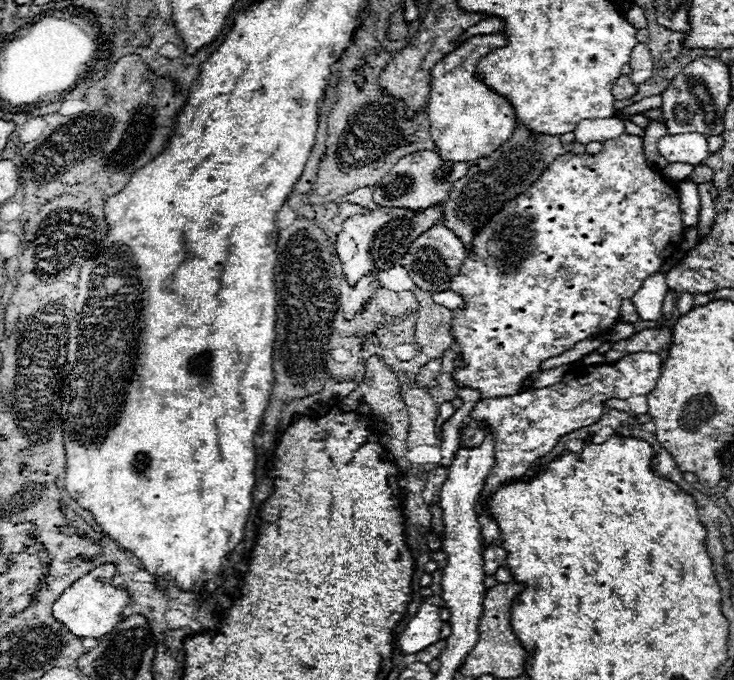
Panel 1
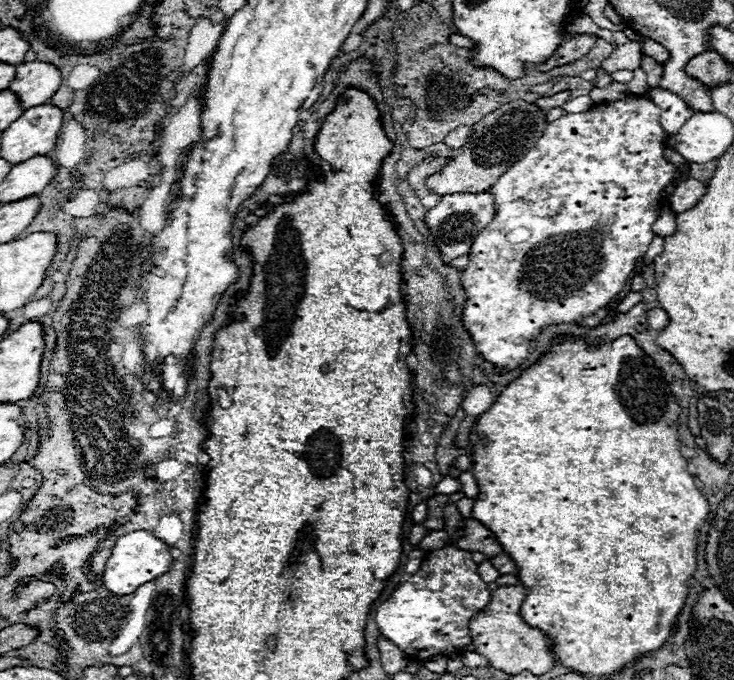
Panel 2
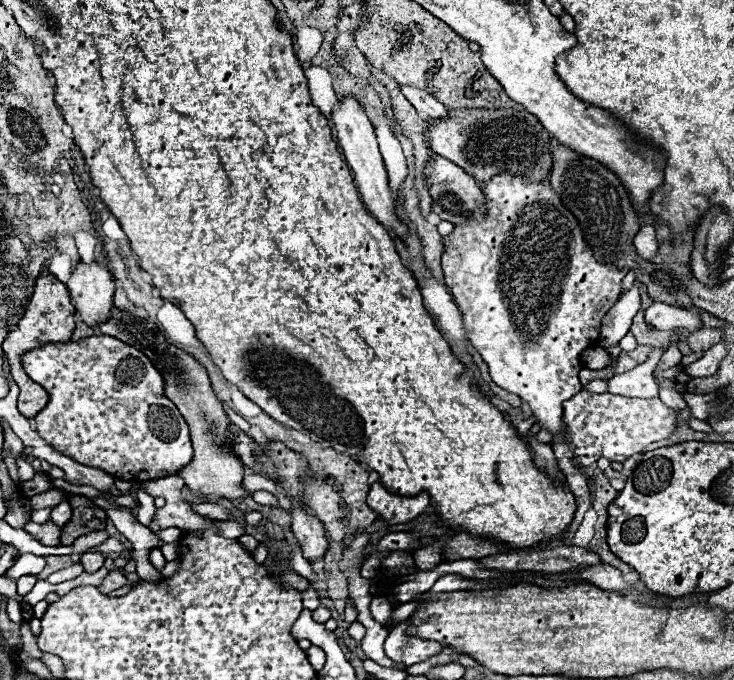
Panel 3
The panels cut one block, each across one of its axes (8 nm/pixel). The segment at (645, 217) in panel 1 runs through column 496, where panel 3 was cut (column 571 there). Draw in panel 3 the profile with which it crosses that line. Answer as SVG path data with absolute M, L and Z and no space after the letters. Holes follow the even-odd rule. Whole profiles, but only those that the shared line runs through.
M500 172L492 180L480 182L480 188L482 188L482 194L486 198L486 214L474 212L472 218L466 224L456 226L444 238L444 254L442 254L444 280L446 280L446 286L450 288L450 292L454 296L454 302L458 304L458 308L462 312L462 322L464 322L464 328L468 332L468 338L470 338L472 346L480 352L480 356L484 358L484 362L488 364L492 380L500 388L504 388L504 390L508 390L512 394L518 394L524 402L528 402L530 408L532 408L532 412L534 412L534 416L536 416L536 422L542 428L548 428L554 434L554 438L556 438L562 432L562 428L564 428L562 426L562 402L568 400L568 398L572 398L576 392L582 390L582 384L578 380L578 372L582 370L582 366L578 366L578 356L586 348L590 348L592 344L598 342L600 328L602 328L602 318L614 306L616 298L620 296L620 292L622 292L622 280L626 276L626 270L618 270L616 266L598 262L594 258L590 246L584 240L584 234L582 234L582 228L580 228L578 220L572 216L572 212L568 212L568 208L564 208L560 196L550 186L550 180L524 182L522 176L516 176L516 174L510 174L510 172Z

